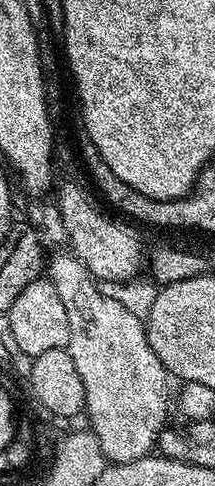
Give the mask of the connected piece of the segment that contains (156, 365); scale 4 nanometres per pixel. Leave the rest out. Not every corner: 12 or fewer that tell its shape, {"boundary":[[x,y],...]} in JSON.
{"boundary":[[74,253],[46,277],[108,463],[156,449],[167,370]]}

